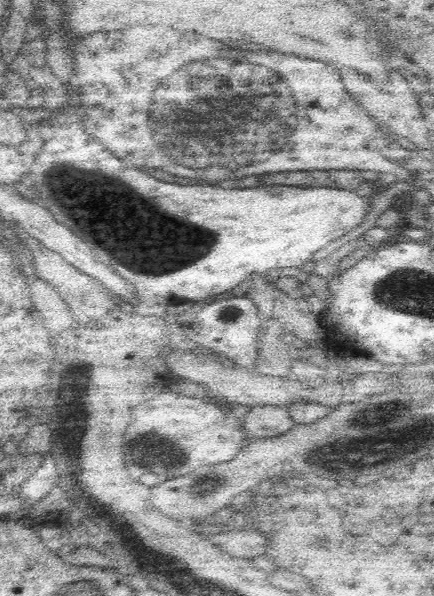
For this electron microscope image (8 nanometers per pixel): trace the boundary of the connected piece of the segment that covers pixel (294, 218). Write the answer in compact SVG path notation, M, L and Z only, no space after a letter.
M51 113L49 115L49 121L51 121L53 131L55 135L41 147L35 163L31 165L31 179L33 179L33 185L35 189L39 191L39 199L41 203L45 205L45 208L49 209L55 219L58 222L65 223L74 235L81 237L91 249L93 253L107 265L111 267L115 273L119 273L119 277L127 281L131 287L133 287L133 293L135 295L135 301L133 302L133 309L135 311L141 311L141 313L147 313L145 309L151 307L151 303L159 305L159 299L167 299L173 303L173 299L179 301L200 301L212 297L213 295L219 295L219 293L231 292L238 285L243 283L243 280L250 279L253 276L262 278L268 271L285 269L285 268L301 268L307 261L311 260L313 255L323 249L331 242L341 242L347 238L350 238L351 232L357 225L363 221L363 217L370 211L370 200L363 198L357 192L347 191L337 188L326 187L251 187L251 189L221 189L221 187L207 187L207 185L175 185L175 183L163 183L163 181L157 181L137 169L127 169L127 167L117 167L115 165L115 155L107 149L103 149L99 143L95 143L91 137L87 137L87 133L83 131L83 125L79 121L79 115L75 113Z

